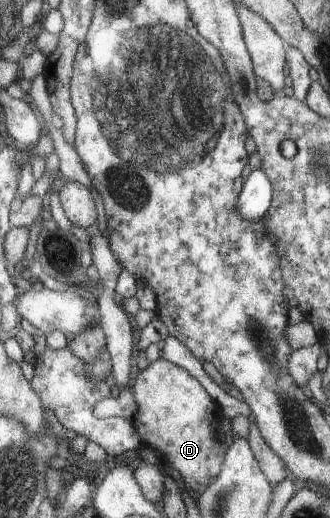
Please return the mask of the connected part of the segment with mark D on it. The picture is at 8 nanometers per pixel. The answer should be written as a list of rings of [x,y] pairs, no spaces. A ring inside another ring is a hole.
[[[158,358],[147,364],[146,368],[137,372],[132,384],[133,398],[137,404],[137,410],[131,422],[137,429],[141,446],[152,448],[163,462],[169,463],[180,474],[187,490],[192,493],[200,493],[221,472],[223,456],[227,447],[221,447],[218,441],[214,441],[215,429],[219,424],[218,415],[221,410],[217,403],[209,397],[208,391],[186,370],[171,362]]]

